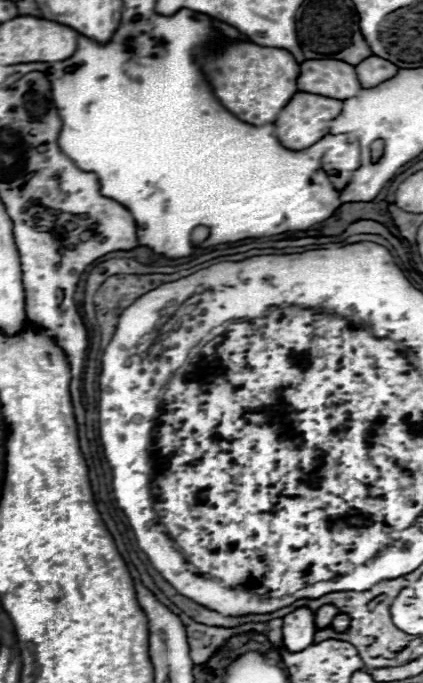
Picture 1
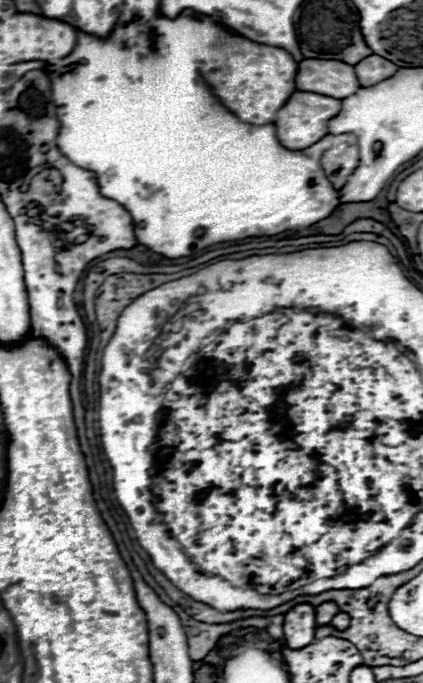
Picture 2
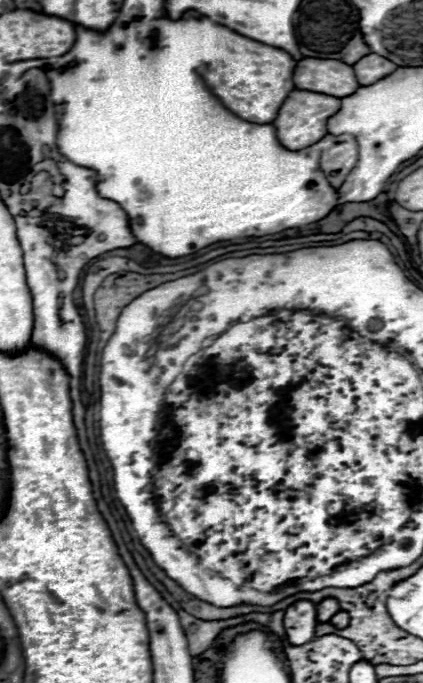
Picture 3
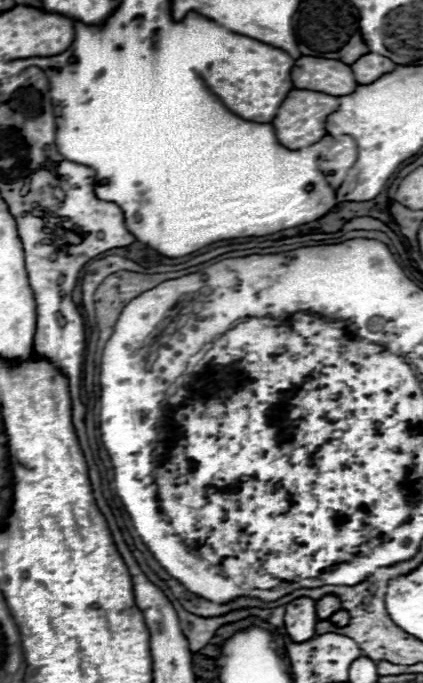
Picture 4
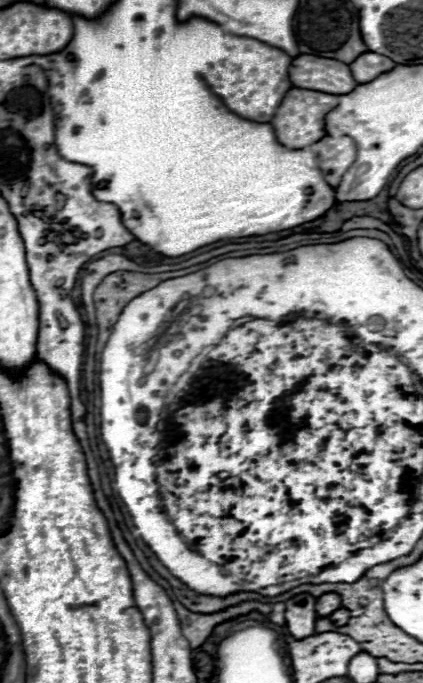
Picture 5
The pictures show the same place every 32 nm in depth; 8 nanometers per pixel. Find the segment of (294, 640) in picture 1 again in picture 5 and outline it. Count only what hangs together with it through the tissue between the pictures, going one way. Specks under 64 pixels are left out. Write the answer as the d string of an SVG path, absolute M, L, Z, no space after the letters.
M298 594L286 602L286 628L294 638L306 638L314 634L316 598L312 594Z

